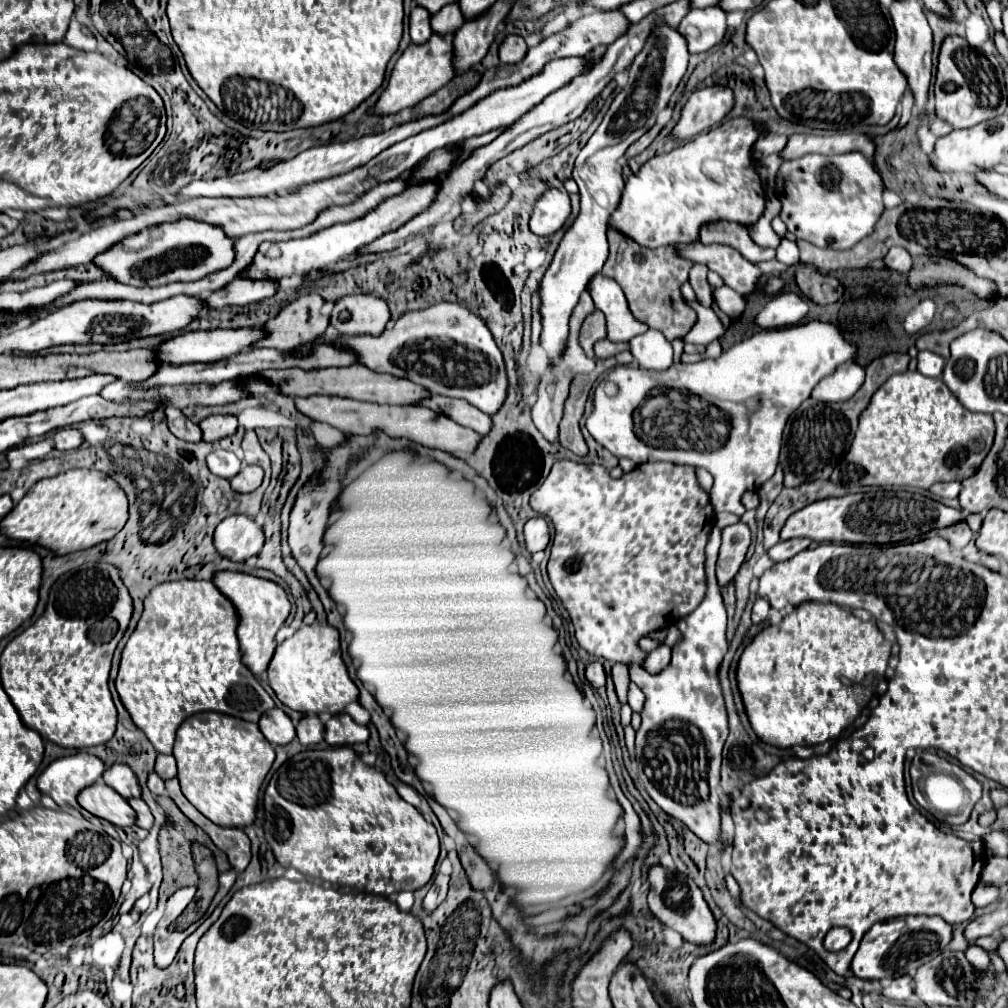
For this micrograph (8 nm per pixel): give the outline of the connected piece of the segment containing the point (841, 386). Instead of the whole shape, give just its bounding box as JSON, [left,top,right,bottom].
[812,362,864,402]

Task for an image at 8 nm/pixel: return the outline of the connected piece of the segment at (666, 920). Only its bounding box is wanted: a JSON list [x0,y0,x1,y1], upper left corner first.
[648,864,716,944]

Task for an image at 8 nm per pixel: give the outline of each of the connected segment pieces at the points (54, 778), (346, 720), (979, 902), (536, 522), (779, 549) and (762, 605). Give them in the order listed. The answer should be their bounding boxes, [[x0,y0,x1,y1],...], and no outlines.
[[36,752,104,820],[324,714,368,746],[972,884,1000,908],[524,516,550,554],[768,538,812,562],[752,600,770,624]]

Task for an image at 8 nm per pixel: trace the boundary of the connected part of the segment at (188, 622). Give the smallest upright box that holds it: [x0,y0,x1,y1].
[116,580,274,754]

